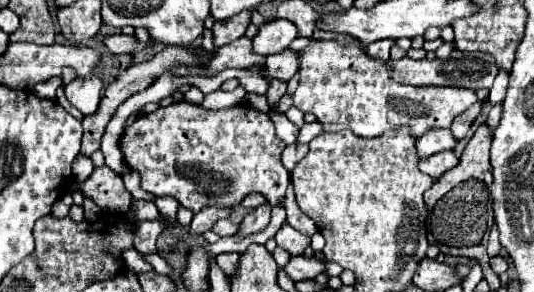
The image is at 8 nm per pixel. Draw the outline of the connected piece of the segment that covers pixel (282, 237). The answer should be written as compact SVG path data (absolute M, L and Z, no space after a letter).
M284 222L282 224L282 228L276 232L276 242L278 242L278 246L280 248L284 248L284 250L288 250L292 256L298 256L298 254L302 254L304 252L304 248L310 244L310 238L308 236L304 236L304 234L300 234L298 230L294 230L288 222Z

